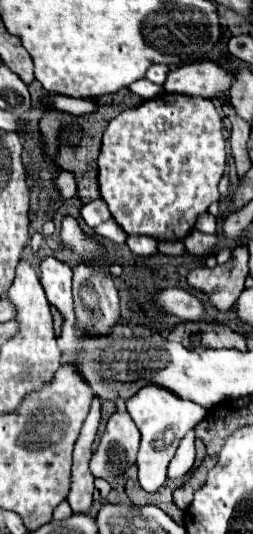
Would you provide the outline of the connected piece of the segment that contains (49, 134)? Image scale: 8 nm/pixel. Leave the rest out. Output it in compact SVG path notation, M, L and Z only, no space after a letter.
M121 89L111 95L99 97L99 111L87 115L87 117L71 117L67 113L57 113L51 109L43 111L43 117L39 121L39 131L43 137L45 153L55 163L57 169L71 171L77 181L77 197L81 203L89 203L99 197L99 185L97 185L97 157L101 149L101 135L107 127L107 123L117 117L121 111L135 107L141 103L141 97L133 95L129 89Z

